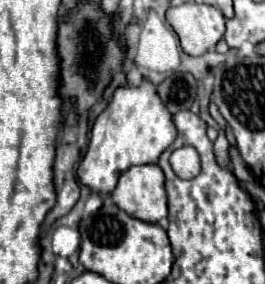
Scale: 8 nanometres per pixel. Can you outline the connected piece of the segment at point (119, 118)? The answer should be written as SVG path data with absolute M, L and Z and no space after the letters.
M145 80L139 88L119 88L91 128L89 146L77 168L77 180L79 184L87 186L91 194L109 198L117 186L119 176L129 170L129 166L157 164L157 158L165 148L171 146L175 136L177 128L153 84Z

